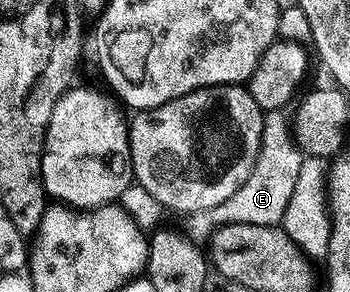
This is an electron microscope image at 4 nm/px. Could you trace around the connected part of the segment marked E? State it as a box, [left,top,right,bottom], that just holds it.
[201,109,304,227]

